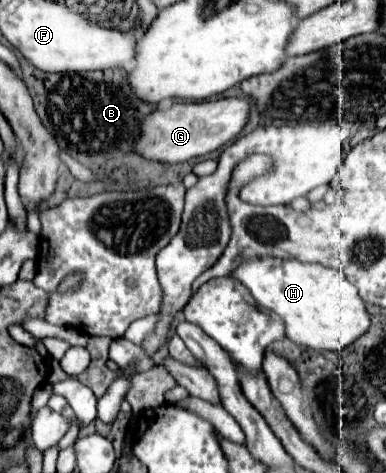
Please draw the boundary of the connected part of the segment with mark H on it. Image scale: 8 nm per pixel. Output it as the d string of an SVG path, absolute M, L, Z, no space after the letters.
M256 258L242 262L232 276L252 292L262 308L276 312L284 320L285 334L294 344L340 354L366 334L370 326L364 300L340 270L320 264L302 264L296 260L282 262L276 258Z

